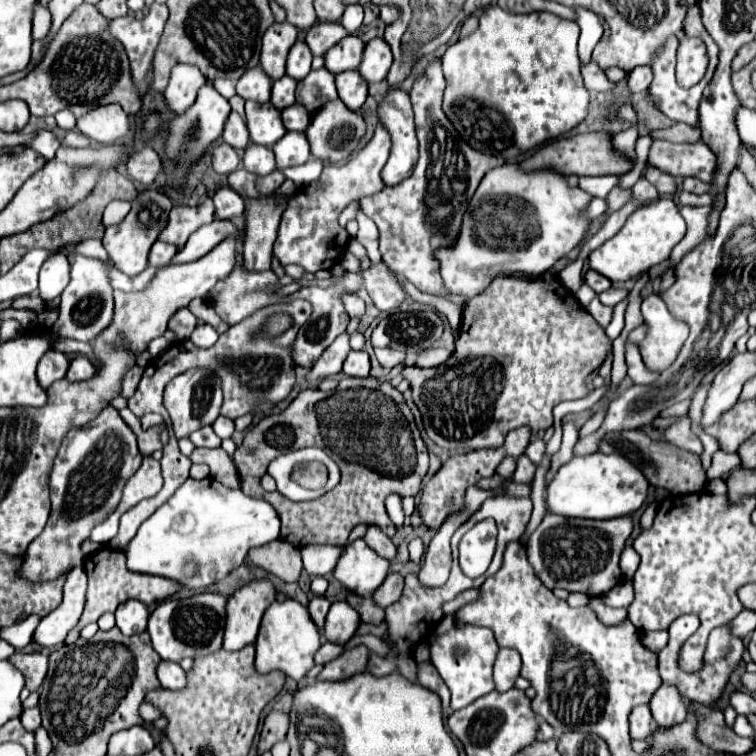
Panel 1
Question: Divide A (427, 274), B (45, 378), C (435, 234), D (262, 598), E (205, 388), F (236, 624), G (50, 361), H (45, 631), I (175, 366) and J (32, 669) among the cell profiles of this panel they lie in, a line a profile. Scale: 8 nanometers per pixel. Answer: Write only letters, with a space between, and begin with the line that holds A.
A C
B G
D F
E
H
I
J

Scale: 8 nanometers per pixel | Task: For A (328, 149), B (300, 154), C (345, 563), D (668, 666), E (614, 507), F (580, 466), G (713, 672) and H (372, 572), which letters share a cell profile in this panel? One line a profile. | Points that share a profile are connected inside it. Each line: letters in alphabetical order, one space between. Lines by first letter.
A
B
C H
D G
E F

